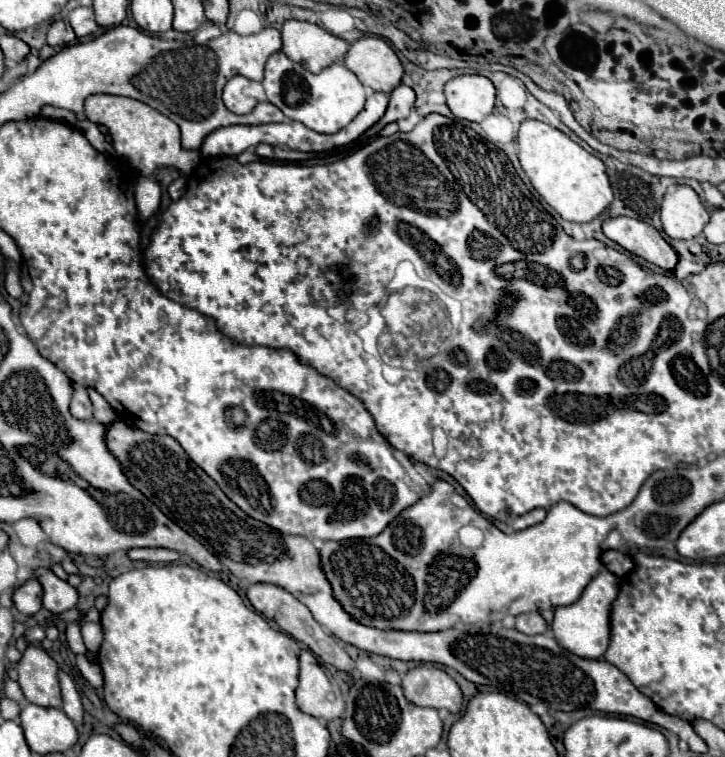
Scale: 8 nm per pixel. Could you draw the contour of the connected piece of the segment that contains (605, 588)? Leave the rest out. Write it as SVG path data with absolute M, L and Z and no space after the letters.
M601 568L599 576L595 576L587 584L587 588L583 590L577 602L555 608L555 616L551 624L555 640L563 648L567 648L569 652L581 658L601 658L609 646L609 612L611 612L611 602L615 600L617 592L619 592L619 578L611 574L607 568Z

